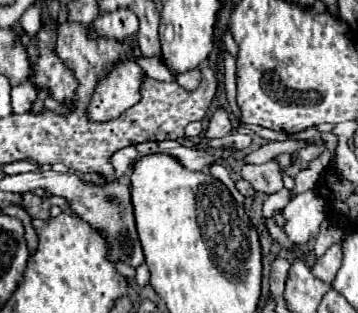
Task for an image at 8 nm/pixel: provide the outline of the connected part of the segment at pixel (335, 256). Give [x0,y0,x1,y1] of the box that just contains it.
[312,244,342,282]

